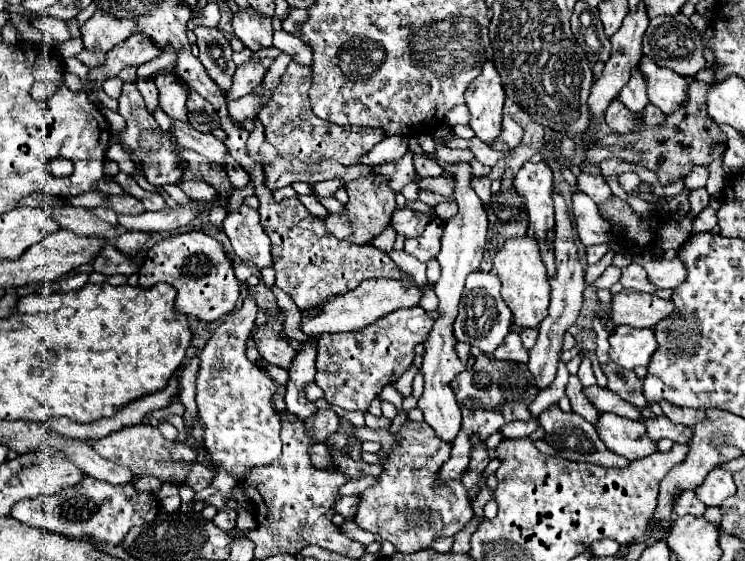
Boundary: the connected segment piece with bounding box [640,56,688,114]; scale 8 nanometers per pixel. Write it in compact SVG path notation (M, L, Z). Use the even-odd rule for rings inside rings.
M648 56L640 62L640 72L648 80L648 98L664 114L672 114L688 100L688 80L668 68L660 68Z

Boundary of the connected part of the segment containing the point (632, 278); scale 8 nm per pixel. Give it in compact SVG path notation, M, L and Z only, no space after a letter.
M630 264L626 268L622 268L622 278L620 278L620 284L624 288L630 288L630 290L638 290L638 292L648 292L652 294L656 288L648 282L648 276L646 276L646 270L640 266L640 264Z

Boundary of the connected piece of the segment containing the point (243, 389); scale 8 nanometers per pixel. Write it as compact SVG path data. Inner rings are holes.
M246 296L242 308L224 318L200 354L200 372L196 382L198 416L204 424L202 446L210 454L212 462L222 464L236 482L246 476L248 468L270 464L282 454L280 416L272 406L276 384L264 370L246 358L246 340L250 338L256 312L256 302Z

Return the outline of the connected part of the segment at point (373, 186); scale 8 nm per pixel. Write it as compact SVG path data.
M364 176L360 180L352 180L352 184L344 186L348 192L348 202L344 204L344 212L340 214L328 214L324 224L328 232L336 234L336 238L344 238L352 244L370 244L376 236L384 232L384 228L390 222L392 212L396 210L394 192L388 188L388 180L384 176Z

